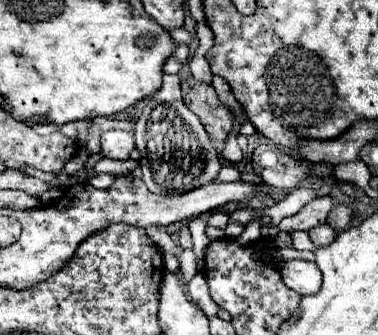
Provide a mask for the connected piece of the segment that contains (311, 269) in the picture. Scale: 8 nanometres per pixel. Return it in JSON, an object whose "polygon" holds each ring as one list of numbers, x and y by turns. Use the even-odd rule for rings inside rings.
{"polygon":[[277,259,277,263,277,271,281,273,281,279,289,289,297,291,299,295,317,293,321,285,321,273,313,261]]}

